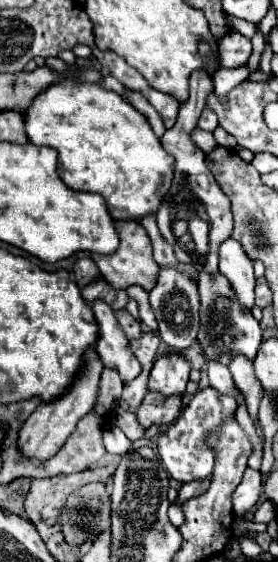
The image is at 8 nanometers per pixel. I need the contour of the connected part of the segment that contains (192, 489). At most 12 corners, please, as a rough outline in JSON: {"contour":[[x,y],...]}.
{"contour":[[210,477],[186,483],[174,501],[182,507],[190,497],[202,495],[208,489]]}

